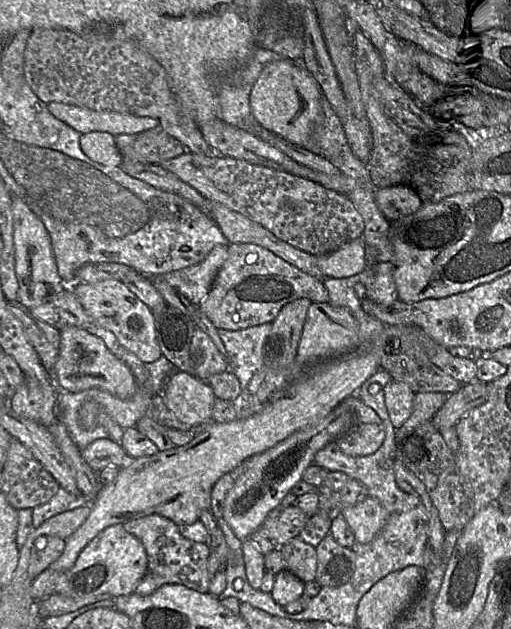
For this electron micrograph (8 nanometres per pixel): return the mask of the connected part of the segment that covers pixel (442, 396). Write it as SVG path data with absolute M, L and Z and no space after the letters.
M443 392L417 393L414 399L412 415L401 428L396 429L397 447L401 439L411 434L424 422L431 420L436 412L445 404L448 397L449 394Z

